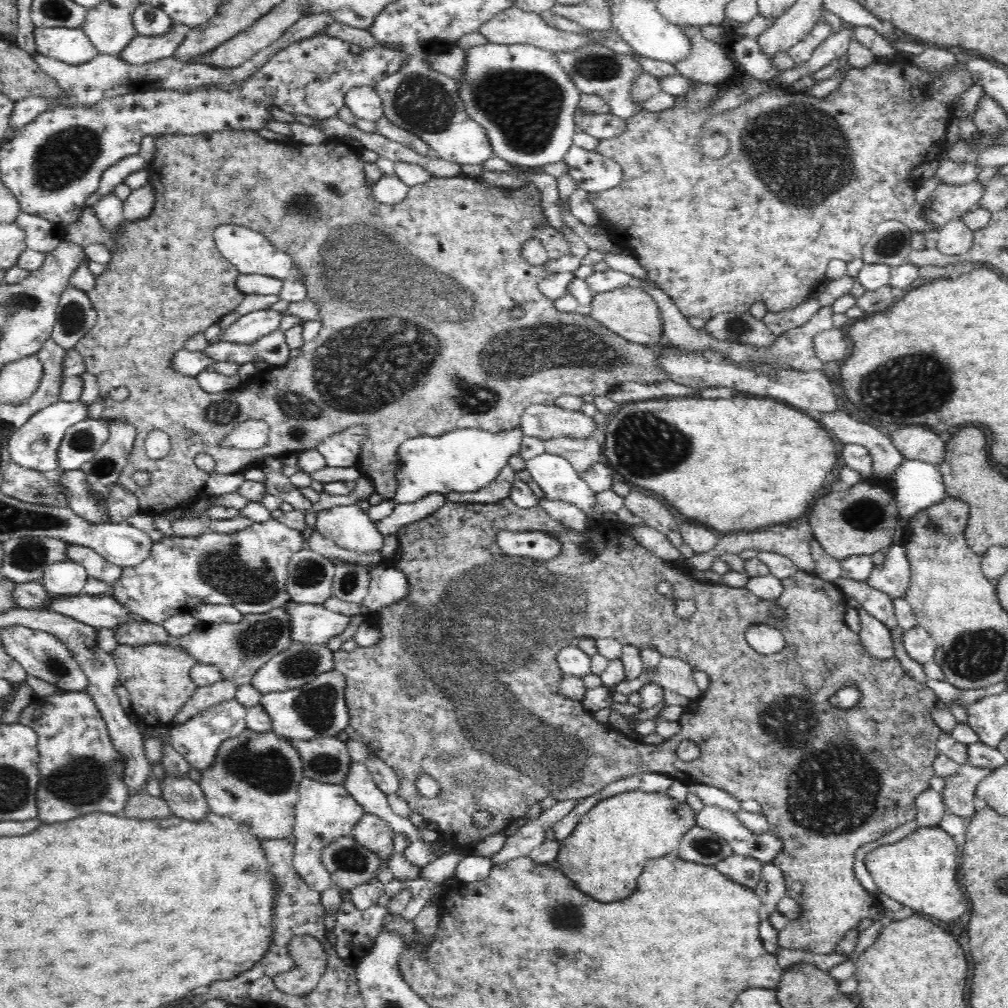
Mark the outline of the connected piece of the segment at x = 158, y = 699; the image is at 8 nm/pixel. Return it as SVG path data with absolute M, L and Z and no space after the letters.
M118 644L111 652L119 672L119 680L127 688L131 698L131 710L140 722L150 726L172 724L174 717L182 710L188 699L196 692L198 686L191 679L190 671L197 660L185 649L171 644Z

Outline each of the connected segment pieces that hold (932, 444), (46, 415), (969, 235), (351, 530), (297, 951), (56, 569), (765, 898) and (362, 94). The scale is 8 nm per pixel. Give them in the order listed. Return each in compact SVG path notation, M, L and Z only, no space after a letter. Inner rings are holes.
M920 426L896 430L892 442L905 460L920 460L934 466L940 466L945 460L946 444L934 432Z
M59 400L33 414L22 425L22 428L11 434L9 453L11 454L12 461L20 466L24 466L24 468L30 468L32 471L39 471L43 474L56 473L58 468L60 468L58 449L67 428L90 417L89 406L90 404L86 404L81 400L78 402Z
M952 219L940 228L937 249L948 258L955 258L970 250L974 233L960 219Z
M354 505L336 506L317 512L317 532L340 548L360 554L378 552L384 546L384 536L368 513Z
M310 935L292 936L286 945L292 967L275 974L272 979L278 990L288 994L308 994L327 969L328 956L320 941Z
M66 560L46 566L39 582L50 596L71 596L82 594L88 577L84 565Z
M772 861L762 864L762 876L760 882L754 889L761 900L761 907L758 912L760 922L769 920L770 915L776 911L778 900L785 895L784 875L782 869Z
M357 86L348 91L345 96L345 105L350 108L356 119L378 124L386 117L382 97L374 86Z

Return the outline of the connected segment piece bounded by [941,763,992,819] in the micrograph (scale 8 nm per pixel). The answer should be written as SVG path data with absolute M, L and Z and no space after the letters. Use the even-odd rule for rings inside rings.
M964 763L956 774L944 777L941 795L947 812L963 819L970 819L974 816L976 813L976 804L974 804L976 784L991 773L992 770L989 768L978 768Z

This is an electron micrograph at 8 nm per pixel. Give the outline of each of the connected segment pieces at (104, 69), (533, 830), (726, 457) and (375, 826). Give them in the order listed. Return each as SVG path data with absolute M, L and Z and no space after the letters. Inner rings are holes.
M330 11L306 15L304 18L300 18L296 25L292 26L280 40L277 40L278 42L274 42L268 49L258 52L256 56L244 62L241 66L226 69L205 63L185 64L172 57L142 64L142 66L133 66L117 58L116 55L100 55L86 64L70 65L37 53L33 56L34 61L40 69L58 83L58 87L62 89L62 94L58 94L58 96L27 96L22 100L16 100L10 121L20 131L36 116L40 116L42 112L46 112L49 108L78 105L89 107L98 104L99 100L104 100L105 98L134 94L138 91L148 92L164 89L180 93L191 93L202 89L211 89L212 87L218 87L218 89L224 91L241 89L242 83L248 80L259 68L266 65L279 49L286 47L289 43L297 42L296 40L310 38L314 34L323 33L326 28L335 23L338 22Z
M582 798L557 801L552 808L543 810L538 818L531 819L514 836L509 836L500 851L488 857L492 864L508 862L528 856L532 848L540 846L546 838L546 832L553 830L554 825L572 812L575 806L580 804Z
M735 394L731 398L702 398L702 400L700 398L680 398L680 400L668 400L668 402L646 400L646 402L625 403L620 405L609 418L609 422L603 429L602 442L603 461L619 479L629 485L634 484L636 489L660 498L679 519L706 526L719 535L728 532L757 531L762 527L782 525L784 522L802 516L806 512L810 500L814 498L814 494L822 488L822 484L827 487L826 475L832 470L832 466L838 458L836 450L834 450L834 441L812 413L803 412L772 398L744 396L743 394Z
M364 813L362 818L354 825L351 835L358 844L375 852L383 863L378 870L377 879L383 883L394 880L394 873L388 867L388 856L394 852L394 831L390 825L375 814Z

